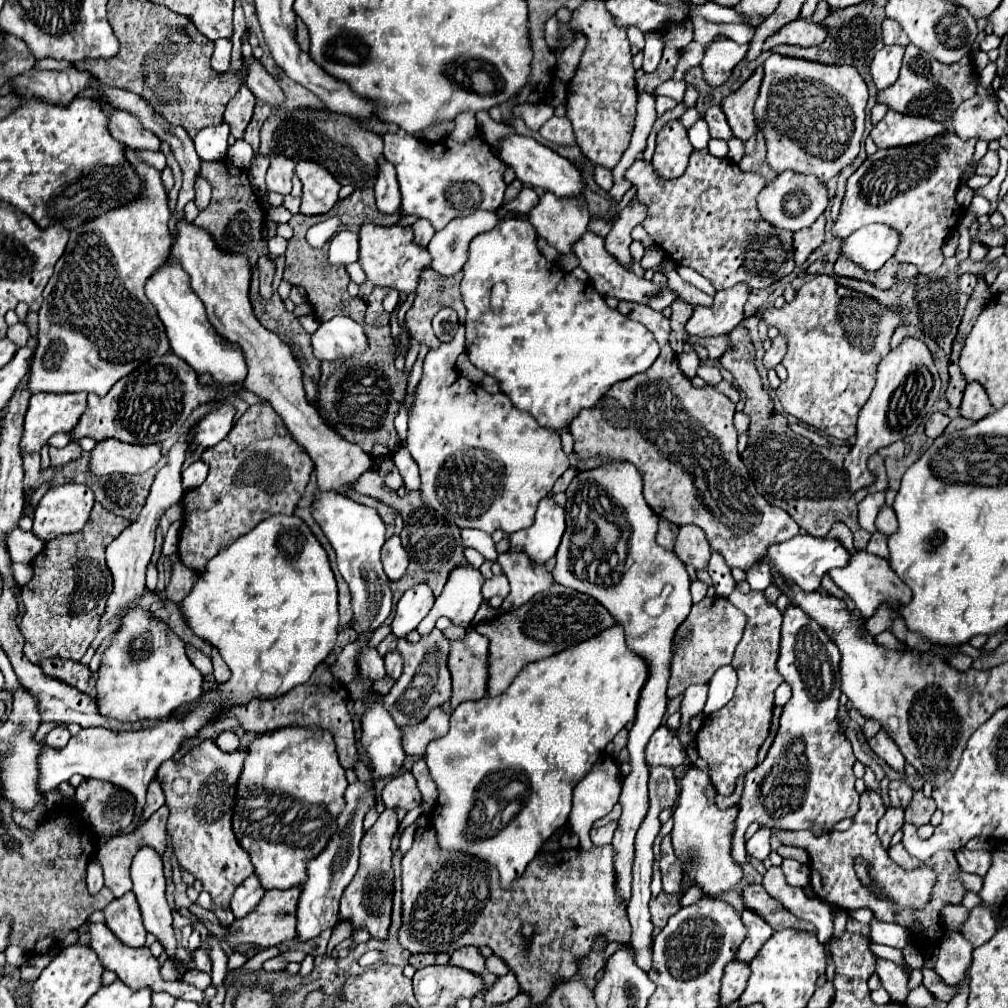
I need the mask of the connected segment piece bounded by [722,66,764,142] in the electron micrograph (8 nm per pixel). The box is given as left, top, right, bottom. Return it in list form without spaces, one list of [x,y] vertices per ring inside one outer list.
[[[762,66],[756,68],[756,72],[730,96],[722,100],[722,110],[726,114],[726,120],[732,128],[734,138],[740,138],[742,142],[754,136],[756,132],[756,120],[754,120],[754,102],[758,98],[760,82],[762,82]]]

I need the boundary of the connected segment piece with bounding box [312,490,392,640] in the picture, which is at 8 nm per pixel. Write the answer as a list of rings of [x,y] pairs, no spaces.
[[[314,490],[312,516],[324,530],[328,542],[332,544],[338,556],[338,570],[350,586],[352,612],[354,612],[352,628],[358,632],[358,636],[366,634],[370,640],[376,628],[384,624],[384,620],[390,616],[392,610],[392,592],[388,586],[390,580],[386,578],[380,562],[380,548],[384,544],[386,526],[374,508],[362,506],[338,492]]]

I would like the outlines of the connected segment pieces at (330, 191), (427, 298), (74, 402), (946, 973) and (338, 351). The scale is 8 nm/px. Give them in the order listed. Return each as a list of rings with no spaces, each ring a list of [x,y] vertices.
[[[302,160],[296,164],[296,176],[302,182],[300,214],[304,216],[326,214],[338,202],[340,184],[322,166]]]
[[[426,268],[420,276],[420,284],[416,288],[418,296],[412,308],[406,312],[406,324],[412,336],[418,342],[428,344],[428,348],[436,348],[440,344],[430,324],[434,314],[446,306],[464,308],[462,296],[460,296],[460,278],[462,278],[462,272],[454,276],[442,276],[442,274],[436,274],[432,268]]]
[[[32,394],[26,412],[24,434],[20,440],[20,450],[34,454],[38,452],[52,434],[70,432],[86,410],[86,394]]]
[[[946,930],[940,946],[938,946],[938,958],[934,964],[934,972],[948,984],[956,986],[964,980],[966,970],[972,964],[972,944],[958,932]]]
[[[336,316],[324,322],[312,334],[312,346],[318,360],[338,360],[360,354],[368,348],[360,324],[348,316]]]

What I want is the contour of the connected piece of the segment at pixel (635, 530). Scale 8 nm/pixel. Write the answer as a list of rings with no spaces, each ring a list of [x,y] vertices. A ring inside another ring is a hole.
[[[618,462],[616,466],[602,466],[596,470],[586,470],[576,474],[570,482],[566,504],[566,532],[558,546],[554,580],[572,590],[580,590],[596,598],[606,610],[624,626],[626,646],[648,658],[650,678],[642,688],[638,700],[638,714],[628,738],[628,752],[632,772],[626,776],[622,786],[622,816],[618,820],[616,834],[612,838],[614,866],[616,866],[616,896],[628,904],[630,884],[632,884],[632,858],[634,858],[634,838],[644,814],[648,812],[648,764],[644,762],[644,748],[660,726],[666,712],[666,686],[668,686],[668,664],[672,658],[672,636],[680,622],[688,616],[690,598],[690,578],[686,566],[668,550],[654,542],[658,516],[648,508],[642,496],[642,482],[636,468],[628,462]],[[664,584],[672,584],[674,590],[666,600],[664,612],[658,618],[650,618],[644,612],[644,602],[662,592]]]

